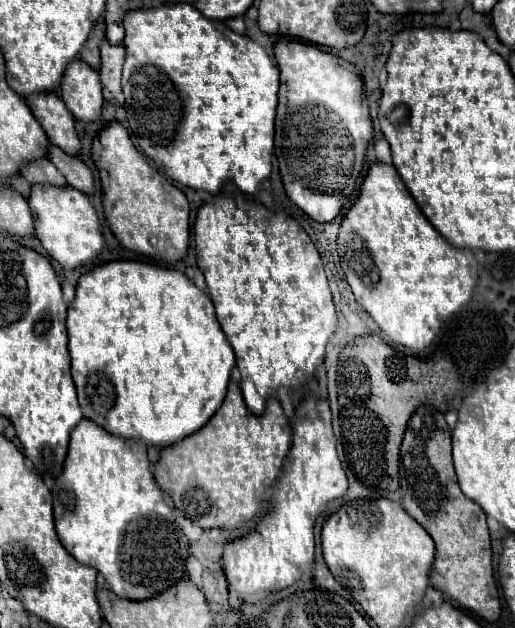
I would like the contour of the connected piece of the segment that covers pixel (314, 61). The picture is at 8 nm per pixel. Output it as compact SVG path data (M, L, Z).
M278 40L274 48L280 68L280 92L276 110L276 158L288 198L312 220L332 222L338 214L352 208L360 196L360 184L366 176L366 152L374 136L372 118L358 68L350 62L326 54L312 44L298 40Z

